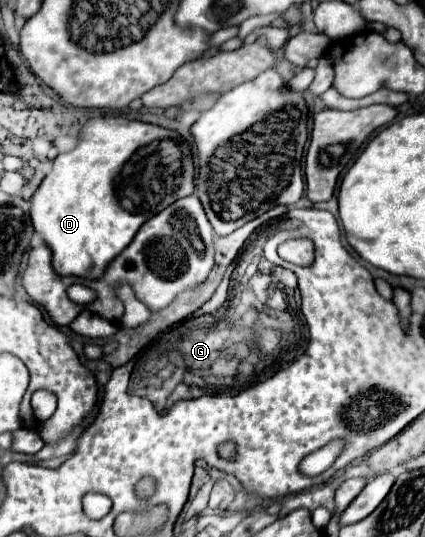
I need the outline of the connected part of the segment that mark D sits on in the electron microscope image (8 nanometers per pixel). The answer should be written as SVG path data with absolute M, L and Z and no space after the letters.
M94 117L80 129L78 145L54 159L52 171L44 177L32 197L32 223L52 249L52 265L60 275L96 279L106 265L130 245L138 229L174 201L194 193L194 159L190 143L176 131L130 121L124 117Z

